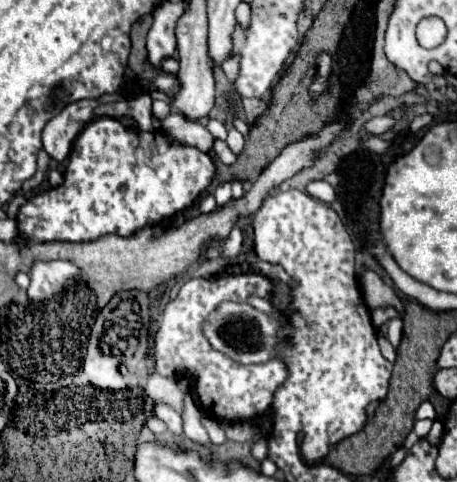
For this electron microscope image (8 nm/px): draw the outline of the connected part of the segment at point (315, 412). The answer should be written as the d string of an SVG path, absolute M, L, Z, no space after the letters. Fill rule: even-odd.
M289 189L269 195L259 211L253 215L253 229L255 229L255 253L261 261L279 263L283 269L299 281L299 285L293 289L293 305L289 307L289 321L283 325L279 321L269 319L265 313L259 313L249 303L221 303L203 325L203 333L209 339L209 343L229 355L231 359L239 363L263 363L275 351L279 351L281 359L289 367L287 381L277 389L272 408L275 412L273 431L275 427L299 427L302 430L303 440L299 444L297 437L295 443L299 445L301 455L307 463L319 463L327 455L327 451L341 441L343 437L349 437L363 429L365 425L365 407L371 401L381 401L387 395L389 377L393 365L385 361L385 357L379 351L377 345L377 333L371 323L371 311L367 309L357 279L355 279L355 247L353 241L341 221L341 217L333 211L331 205L313 199L305 191ZM239 331L251 331L255 345L245 343L233 343L235 333ZM277 335L283 335L285 341L277 343Z

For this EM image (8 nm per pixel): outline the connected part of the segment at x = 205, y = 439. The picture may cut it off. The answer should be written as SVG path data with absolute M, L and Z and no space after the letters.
M187 393L185 395L185 409L183 409L183 429L185 429L185 437L189 437L191 441L201 443L201 445L211 445L207 431L199 423L199 417L201 415L203 413L201 413L195 397Z

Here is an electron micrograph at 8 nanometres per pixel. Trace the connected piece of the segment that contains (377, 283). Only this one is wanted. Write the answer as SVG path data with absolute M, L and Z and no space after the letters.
M363 269L361 273L361 285L363 285L363 293L365 293L365 301L369 305L369 309L379 309L385 305L393 305L401 315L403 315L403 303L397 297L397 291L389 285L383 283L383 279L371 271L371 269Z

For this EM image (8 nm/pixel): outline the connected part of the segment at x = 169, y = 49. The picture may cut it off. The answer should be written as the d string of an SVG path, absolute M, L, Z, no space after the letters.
M163 1L155 11L153 11L153 25L147 33L147 51L149 51L149 61L155 67L161 67L161 61L165 57L175 55L175 25L185 13L187 3L185 1Z

